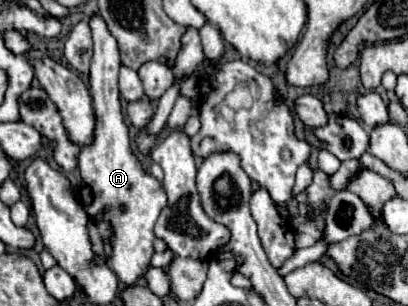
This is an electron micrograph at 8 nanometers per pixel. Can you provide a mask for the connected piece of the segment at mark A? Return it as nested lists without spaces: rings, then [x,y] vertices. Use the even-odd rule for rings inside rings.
[[[90,16],[90,30],[94,40],[94,56],[90,64],[90,94],[96,112],[96,132],[94,142],[80,152],[80,202],[88,214],[108,210],[106,218],[114,228],[112,254],[108,258],[108,264],[124,286],[132,286],[138,278],[144,276],[150,266],[156,240],[154,224],[160,216],[160,210],[166,206],[166,192],[162,192],[162,184],[156,178],[146,176],[130,148],[128,126],[124,124],[118,94],[118,44],[106,28],[102,16]],[[118,206],[124,206],[124,210],[120,210]]]

